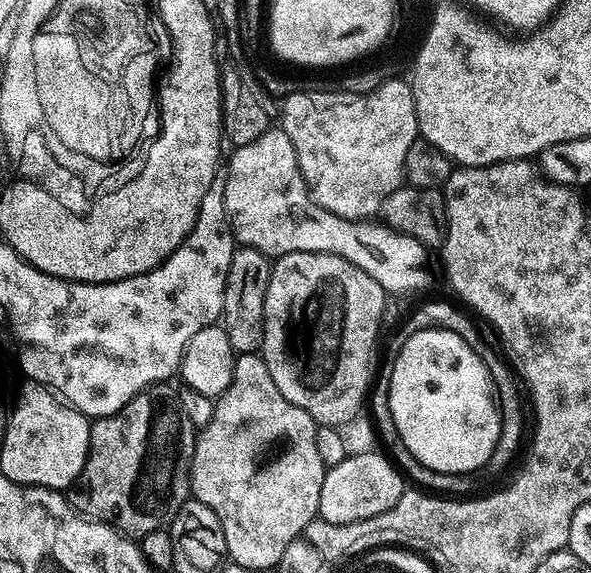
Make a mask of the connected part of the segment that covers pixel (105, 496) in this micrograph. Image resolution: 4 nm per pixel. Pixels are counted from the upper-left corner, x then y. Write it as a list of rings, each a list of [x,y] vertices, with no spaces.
[[[166,383],[151,385],[144,393],[137,393],[133,399],[125,405],[120,411],[116,411],[107,417],[97,418],[90,426],[90,446],[88,447],[88,455],[86,462],[82,468],[81,480],[86,481],[86,509],[93,520],[102,521],[105,525],[110,525],[119,533],[131,538],[141,539],[144,535],[148,535],[148,531],[156,531],[163,527],[169,526],[170,522],[180,511],[180,507],[184,507],[186,501],[191,500],[190,492],[190,464],[192,463],[192,455],[194,454],[194,443],[196,440],[196,430],[192,419],[188,419],[188,415],[184,415],[184,407],[178,402],[178,393],[170,390],[171,386]]]

